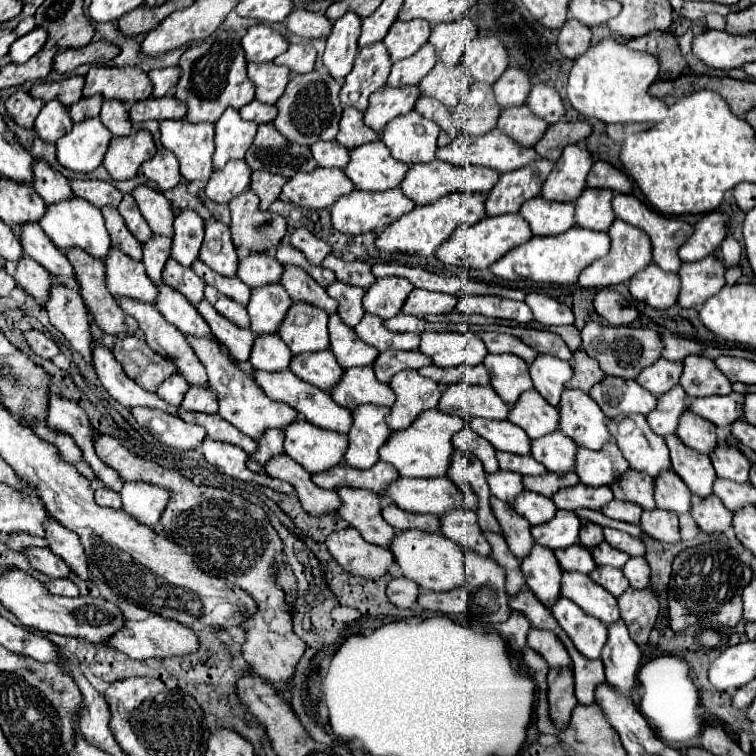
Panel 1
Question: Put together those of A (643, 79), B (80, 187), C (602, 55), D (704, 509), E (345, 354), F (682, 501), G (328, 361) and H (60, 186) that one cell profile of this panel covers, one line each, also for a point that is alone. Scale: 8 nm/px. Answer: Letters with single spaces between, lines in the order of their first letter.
A C
B
D
E
F
G
H

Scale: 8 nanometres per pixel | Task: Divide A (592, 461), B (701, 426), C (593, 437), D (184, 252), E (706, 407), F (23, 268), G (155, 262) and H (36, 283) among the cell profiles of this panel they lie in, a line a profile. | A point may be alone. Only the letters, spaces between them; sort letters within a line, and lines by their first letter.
A
B
C
D
E
F H
G

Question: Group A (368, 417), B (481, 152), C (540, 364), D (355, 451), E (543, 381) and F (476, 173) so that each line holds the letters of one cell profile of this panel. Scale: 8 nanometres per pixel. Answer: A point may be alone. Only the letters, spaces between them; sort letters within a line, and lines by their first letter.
A D
B
C E
F

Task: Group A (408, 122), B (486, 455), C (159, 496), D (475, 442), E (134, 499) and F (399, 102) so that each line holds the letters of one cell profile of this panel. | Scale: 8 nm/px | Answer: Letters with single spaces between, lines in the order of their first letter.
A
B D
C E
F

